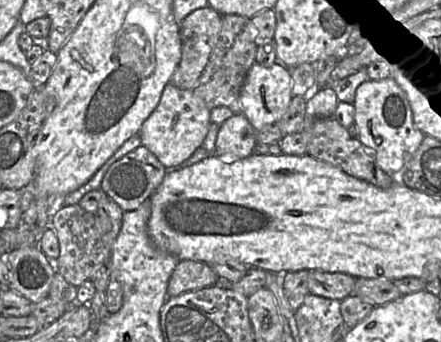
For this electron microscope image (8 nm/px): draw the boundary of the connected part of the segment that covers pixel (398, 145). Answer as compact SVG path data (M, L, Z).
M394 77L384 80L367 80L356 89L354 123L359 128L359 140L370 151L377 164L390 176L397 172L403 172L410 160L421 146L425 134L414 124L412 109L404 89Z

